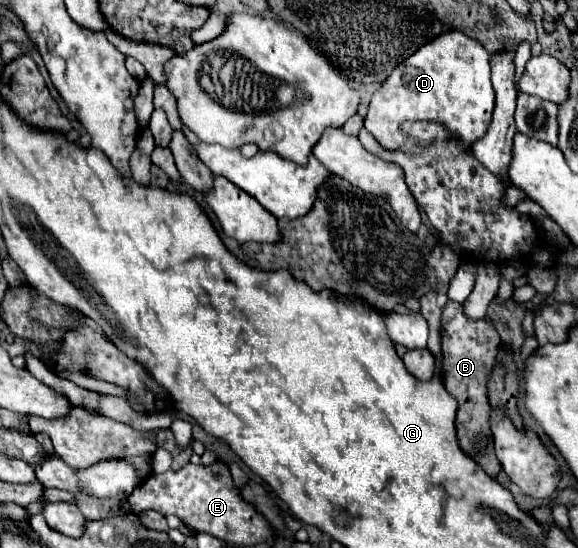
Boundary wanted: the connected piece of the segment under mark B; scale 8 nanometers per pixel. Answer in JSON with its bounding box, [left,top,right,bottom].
[442,300,500,478]

